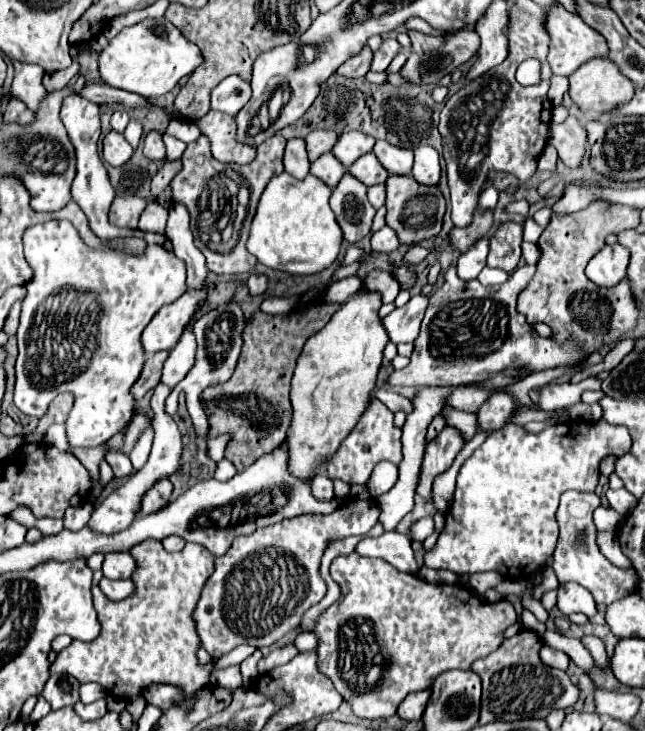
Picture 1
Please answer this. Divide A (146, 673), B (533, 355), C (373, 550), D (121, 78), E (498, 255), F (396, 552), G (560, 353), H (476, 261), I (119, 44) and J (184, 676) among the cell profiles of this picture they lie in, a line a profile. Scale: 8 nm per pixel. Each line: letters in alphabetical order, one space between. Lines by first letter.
A J
B G
C F
D I
E
H

